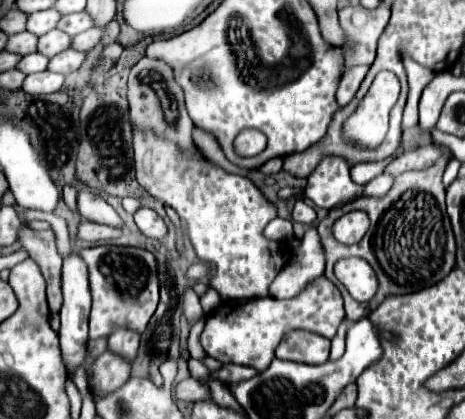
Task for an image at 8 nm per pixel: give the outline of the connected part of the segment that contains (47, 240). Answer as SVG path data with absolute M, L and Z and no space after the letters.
M22 226L20 234L18 234L18 242L30 254L30 258L42 266L40 270L42 270L47 284L48 306L50 306L51 313L58 313L62 306L62 298L60 298L62 256L58 254L58 248L56 248L54 230L34 232L28 226Z

